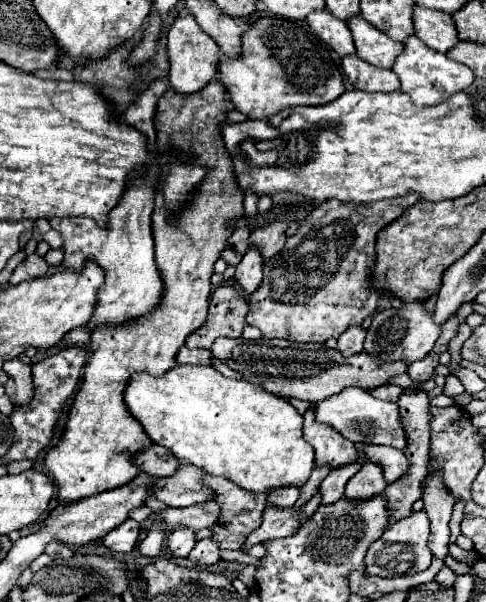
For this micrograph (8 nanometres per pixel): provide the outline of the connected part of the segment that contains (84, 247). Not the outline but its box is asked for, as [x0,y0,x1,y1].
[50,170,164,332]

